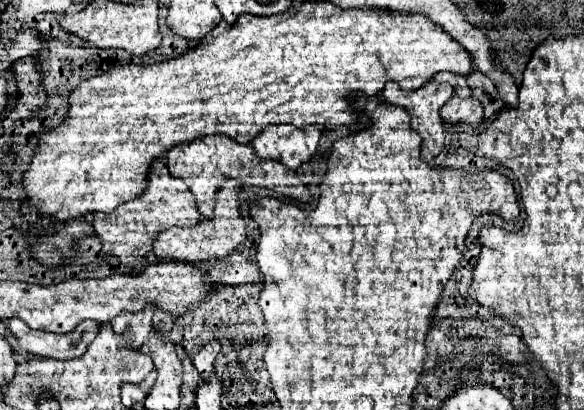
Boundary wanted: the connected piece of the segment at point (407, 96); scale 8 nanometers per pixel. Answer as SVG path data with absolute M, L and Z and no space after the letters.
M426 81L420 89L416 91L402 91L402 89L384 89L382 95L388 103L392 105L400 105L404 109L408 109L408 113L412 115L410 127L422 137L422 157L430 163L444 147L444 121L440 119L440 109L442 105L452 97L452 85L440 85L436 81Z

